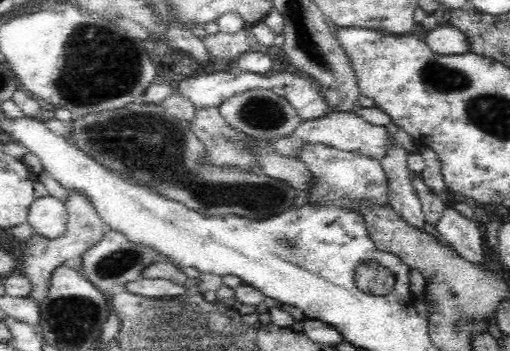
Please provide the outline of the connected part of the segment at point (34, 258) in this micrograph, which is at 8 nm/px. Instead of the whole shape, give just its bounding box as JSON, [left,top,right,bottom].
[19,190,110,303]

